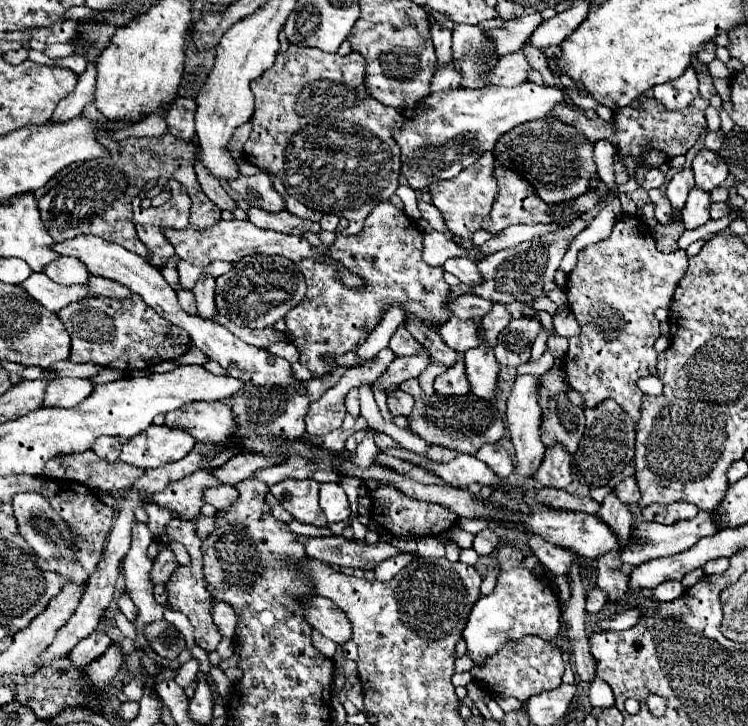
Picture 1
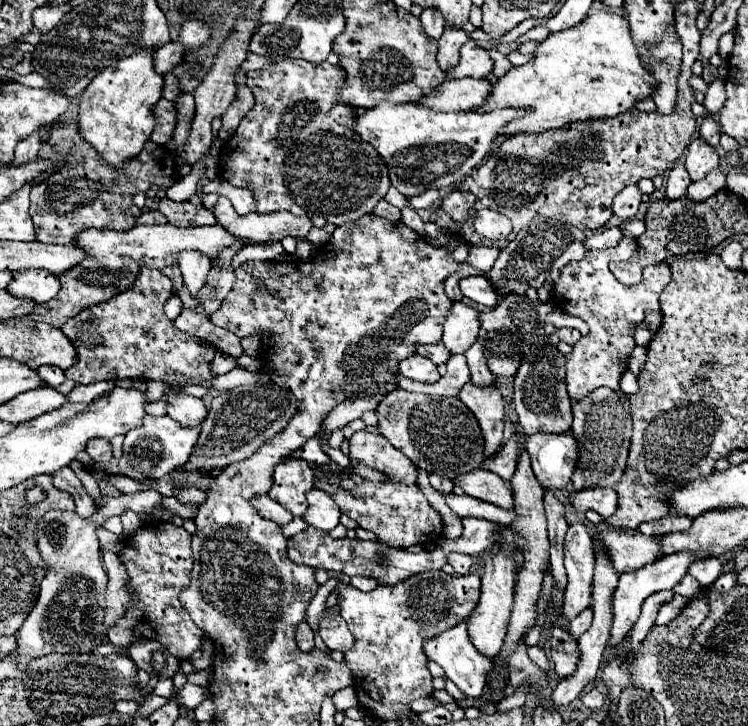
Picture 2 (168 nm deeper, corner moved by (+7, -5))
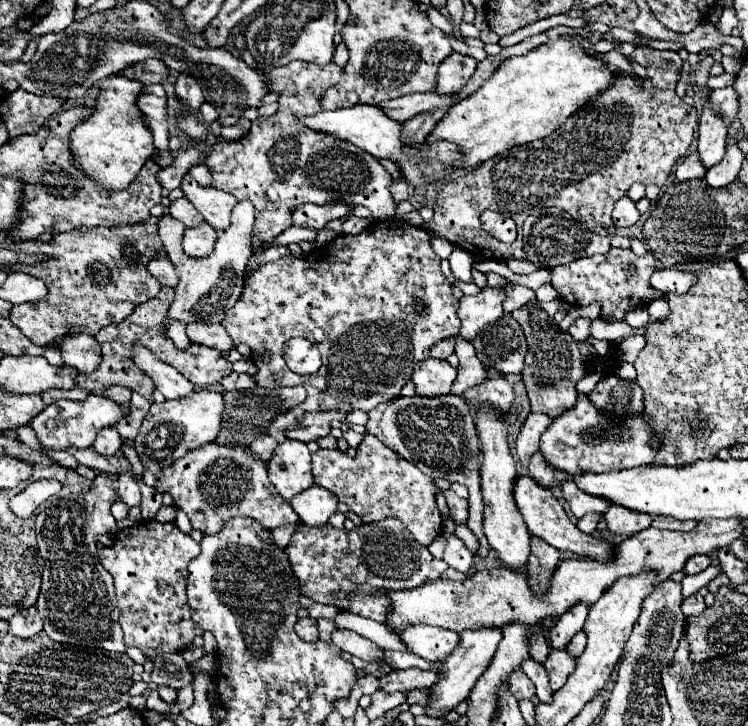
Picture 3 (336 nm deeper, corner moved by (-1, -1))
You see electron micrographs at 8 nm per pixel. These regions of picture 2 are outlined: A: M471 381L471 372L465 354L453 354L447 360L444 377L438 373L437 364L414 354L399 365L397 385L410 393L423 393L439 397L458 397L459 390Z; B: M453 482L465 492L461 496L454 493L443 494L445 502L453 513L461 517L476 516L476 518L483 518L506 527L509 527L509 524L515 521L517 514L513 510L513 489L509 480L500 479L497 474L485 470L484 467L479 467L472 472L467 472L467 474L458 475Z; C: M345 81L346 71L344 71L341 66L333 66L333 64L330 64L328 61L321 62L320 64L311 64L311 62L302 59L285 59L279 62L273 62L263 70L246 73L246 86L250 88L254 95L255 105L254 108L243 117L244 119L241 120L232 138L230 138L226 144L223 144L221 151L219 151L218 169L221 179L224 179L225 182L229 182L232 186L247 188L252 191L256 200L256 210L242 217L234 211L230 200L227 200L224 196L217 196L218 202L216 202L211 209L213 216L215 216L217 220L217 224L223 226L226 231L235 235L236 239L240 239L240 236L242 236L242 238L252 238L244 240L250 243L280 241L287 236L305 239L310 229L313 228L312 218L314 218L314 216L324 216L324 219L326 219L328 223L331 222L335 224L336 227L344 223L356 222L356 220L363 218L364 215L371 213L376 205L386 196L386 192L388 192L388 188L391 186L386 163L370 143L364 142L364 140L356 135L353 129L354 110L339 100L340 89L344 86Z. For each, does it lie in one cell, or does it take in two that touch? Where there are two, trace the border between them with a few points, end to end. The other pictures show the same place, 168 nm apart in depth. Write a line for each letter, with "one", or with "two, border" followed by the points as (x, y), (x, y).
A: two, border (399, 375), (405, 375), (427, 383), (435, 382), (441, 377)
B: two, border (465, 493), (485, 501), (490, 501), (495, 505), (512, 509)
C: two, border (254, 211), (269, 213), (271, 211), (287, 210), (298, 215), (307, 215), (311, 219)

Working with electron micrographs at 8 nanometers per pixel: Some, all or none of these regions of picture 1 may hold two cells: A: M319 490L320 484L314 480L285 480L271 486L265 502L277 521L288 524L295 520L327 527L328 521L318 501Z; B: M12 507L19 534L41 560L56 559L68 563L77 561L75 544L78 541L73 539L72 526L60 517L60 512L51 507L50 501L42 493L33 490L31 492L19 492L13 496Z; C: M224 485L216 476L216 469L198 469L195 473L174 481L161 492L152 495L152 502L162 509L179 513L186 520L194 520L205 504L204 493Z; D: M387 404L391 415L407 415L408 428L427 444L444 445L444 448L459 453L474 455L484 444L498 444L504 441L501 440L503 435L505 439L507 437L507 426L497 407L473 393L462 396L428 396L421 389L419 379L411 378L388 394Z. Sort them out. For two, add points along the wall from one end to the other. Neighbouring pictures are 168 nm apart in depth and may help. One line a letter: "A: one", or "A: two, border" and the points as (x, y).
A: two, border (269, 492), (281, 505), (294, 519)
B: one
C: one
D: two, border (397, 389), (407, 392), (414, 399), (413, 407), (408, 415)

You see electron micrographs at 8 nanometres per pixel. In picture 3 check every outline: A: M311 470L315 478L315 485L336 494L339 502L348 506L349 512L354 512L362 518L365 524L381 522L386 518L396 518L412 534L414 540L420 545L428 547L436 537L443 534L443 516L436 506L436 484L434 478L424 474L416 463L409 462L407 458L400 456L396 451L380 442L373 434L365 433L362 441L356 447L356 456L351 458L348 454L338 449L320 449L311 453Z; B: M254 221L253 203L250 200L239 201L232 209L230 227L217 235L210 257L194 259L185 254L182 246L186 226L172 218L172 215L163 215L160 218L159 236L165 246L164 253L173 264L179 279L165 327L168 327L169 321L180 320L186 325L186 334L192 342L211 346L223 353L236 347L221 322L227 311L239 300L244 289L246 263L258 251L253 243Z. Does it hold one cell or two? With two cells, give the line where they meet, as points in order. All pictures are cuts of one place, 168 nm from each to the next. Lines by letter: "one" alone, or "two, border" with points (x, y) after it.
A: one
B: two, border (220, 323), (192, 321), (186, 325)

